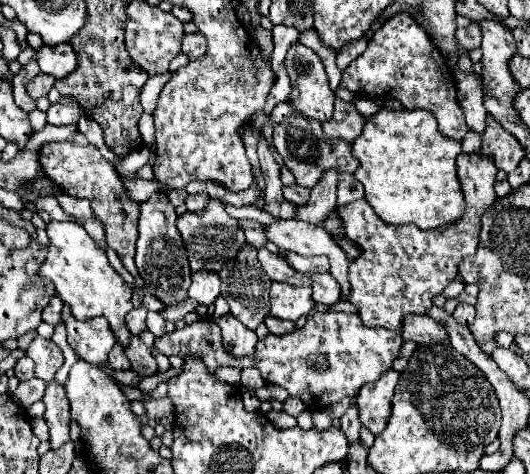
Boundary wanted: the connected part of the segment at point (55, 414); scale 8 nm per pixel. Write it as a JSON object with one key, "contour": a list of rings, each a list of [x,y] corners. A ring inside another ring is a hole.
{"contour":[[[50,381],[46,385],[46,393],[44,393],[44,405],[46,405],[46,413],[44,419],[50,427],[50,447],[58,449],[62,443],[66,443],[68,437],[68,429],[70,429],[70,403],[66,397],[66,389],[62,383],[58,381]]]}

